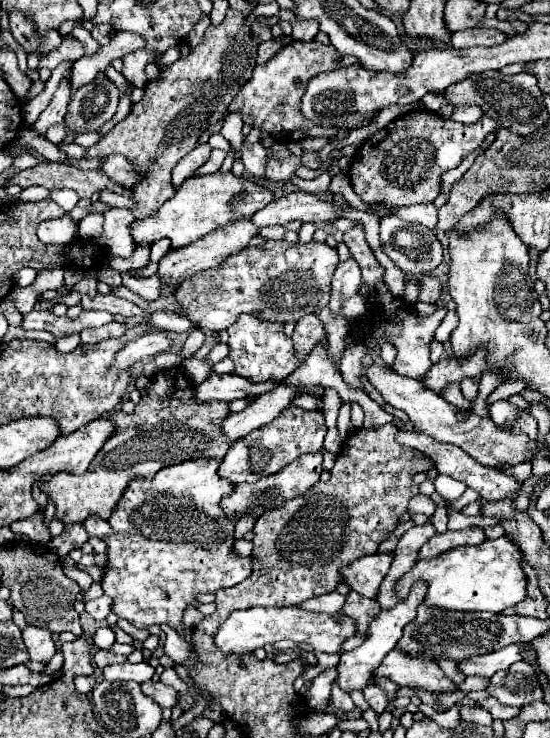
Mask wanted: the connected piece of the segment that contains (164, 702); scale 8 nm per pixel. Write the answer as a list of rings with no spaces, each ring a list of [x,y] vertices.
[[[143,682],[143,694],[147,694],[149,698],[153,698],[161,708],[173,708],[175,706],[175,698],[177,698],[177,692],[171,688],[171,686],[165,686],[161,682]]]

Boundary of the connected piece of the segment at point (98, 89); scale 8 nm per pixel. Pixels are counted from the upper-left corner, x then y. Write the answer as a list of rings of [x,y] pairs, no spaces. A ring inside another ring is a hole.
[[[103,74],[97,76],[101,82],[91,82],[73,92],[71,104],[67,106],[65,122],[69,126],[67,142],[81,132],[95,132],[101,124],[113,118],[119,104],[119,90],[117,86]]]

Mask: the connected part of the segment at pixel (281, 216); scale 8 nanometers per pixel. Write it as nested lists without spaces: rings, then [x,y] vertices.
[[[293,192],[273,200],[263,210],[253,214],[253,222],[259,228],[287,224],[291,220],[301,222],[335,222],[341,218],[341,208],[329,198],[321,198],[309,192]]]

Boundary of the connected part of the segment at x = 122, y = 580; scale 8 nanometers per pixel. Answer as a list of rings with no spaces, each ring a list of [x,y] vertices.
[[[199,458],[175,466],[161,468],[151,480],[133,480],[123,494],[119,506],[109,518],[115,532],[129,532],[129,538],[105,538],[107,566],[101,586],[113,598],[111,612],[131,622],[135,628],[149,628],[153,624],[169,624],[191,644],[191,632],[183,628],[183,610],[195,600],[193,592],[217,592],[243,582],[251,574],[251,558],[237,556],[233,550],[235,516],[227,516],[221,500],[235,486],[217,474],[219,460]]]

